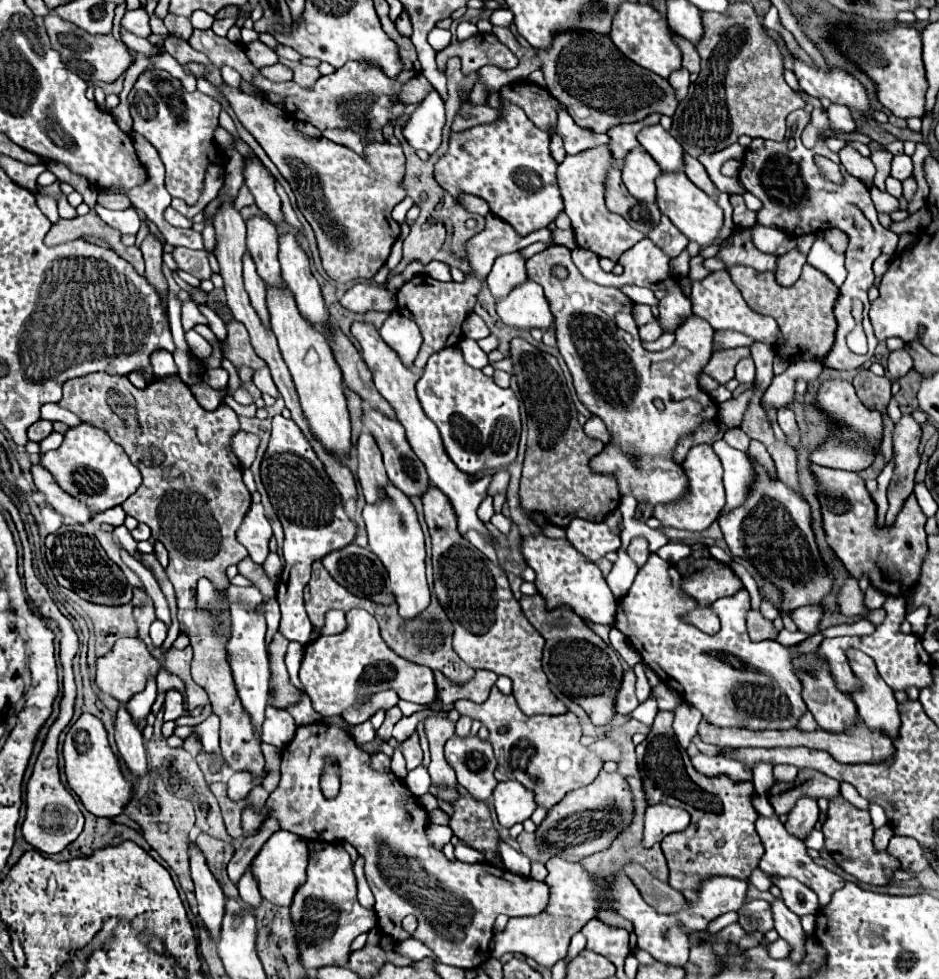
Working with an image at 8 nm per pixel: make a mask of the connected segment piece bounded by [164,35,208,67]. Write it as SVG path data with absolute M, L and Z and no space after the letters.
M170 35L170 37L164 41L164 47L166 47L166 51L168 51L182 67L188 65L188 63L204 63L204 67L208 65L208 59L204 59L204 53L192 49L192 47L188 45L188 41L184 41L184 39L180 39L180 37Z

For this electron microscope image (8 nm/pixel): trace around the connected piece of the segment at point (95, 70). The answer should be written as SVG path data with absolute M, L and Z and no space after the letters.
M56 13L44 17L44 25L52 39L52 47L56 47L56 51L60 51L62 55L62 63L70 71L76 71L76 75L80 75L84 81L114 83L134 63L128 47L114 35L90 35L74 23L60 19Z

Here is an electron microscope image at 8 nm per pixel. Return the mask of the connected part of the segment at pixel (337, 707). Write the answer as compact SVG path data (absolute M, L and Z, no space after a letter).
M352 609L346 613L346 621L348 621L348 629L344 633L332 635L332 637L322 635L304 647L304 659L300 665L300 681L302 681L302 685L306 685L306 693L312 699L312 707L316 713L320 713L322 717L342 715L342 711L352 707L356 703L356 699L370 697L370 695L374 695L378 691L386 691L386 689L394 689L400 699L412 701L412 703L418 703L424 707L430 707L436 701L436 683L434 683L432 669L410 663L410 661L398 657L390 647L386 647L384 639L380 637L378 623L368 611Z

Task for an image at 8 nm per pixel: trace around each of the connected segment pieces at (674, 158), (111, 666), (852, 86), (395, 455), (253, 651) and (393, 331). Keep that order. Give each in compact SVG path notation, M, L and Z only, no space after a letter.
M650 125L638 133L640 145L652 155L662 171L682 171L682 147L662 125Z
M140 637L118 639L116 645L112 647L112 651L106 657L100 657L96 665L98 665L96 685L104 693L110 693L112 697L116 697L120 703L128 703L128 699L132 699L132 695L144 691L146 681L150 677L156 677L156 673L158 673L158 659L154 659L150 655L150 651L146 649L146 645Z
M794 57L794 73L798 77L800 87L810 97L828 97L832 103L842 103L846 107L858 109L864 113L866 119L874 119L878 123L886 123L888 117L884 113L868 115L870 103L864 87L846 71L830 69L830 73L824 73L820 67L808 67L800 59Z
M366 409L364 415L362 415L362 423L372 433L372 437L376 439L378 449L382 451L384 467L386 467L386 473L388 473L390 483L396 485L408 497L422 495L428 489L428 473L424 471L424 465L420 463L420 459L412 451L410 443L404 439L404 427L400 427L398 421L388 419L386 415L382 415L378 409Z
M232 603L230 613L232 613L232 637L228 643L228 661L232 667L238 697L242 701L244 709L250 713L254 729L260 733L262 721L264 721L264 709L268 705L268 679L270 679L268 651L264 645L266 621L258 609L250 609L250 607L244 607L240 603Z
M390 313L384 325L380 327L382 339L400 355L402 363L412 367L412 361L418 355L418 349L422 345L420 329L412 319L402 317L400 313Z

